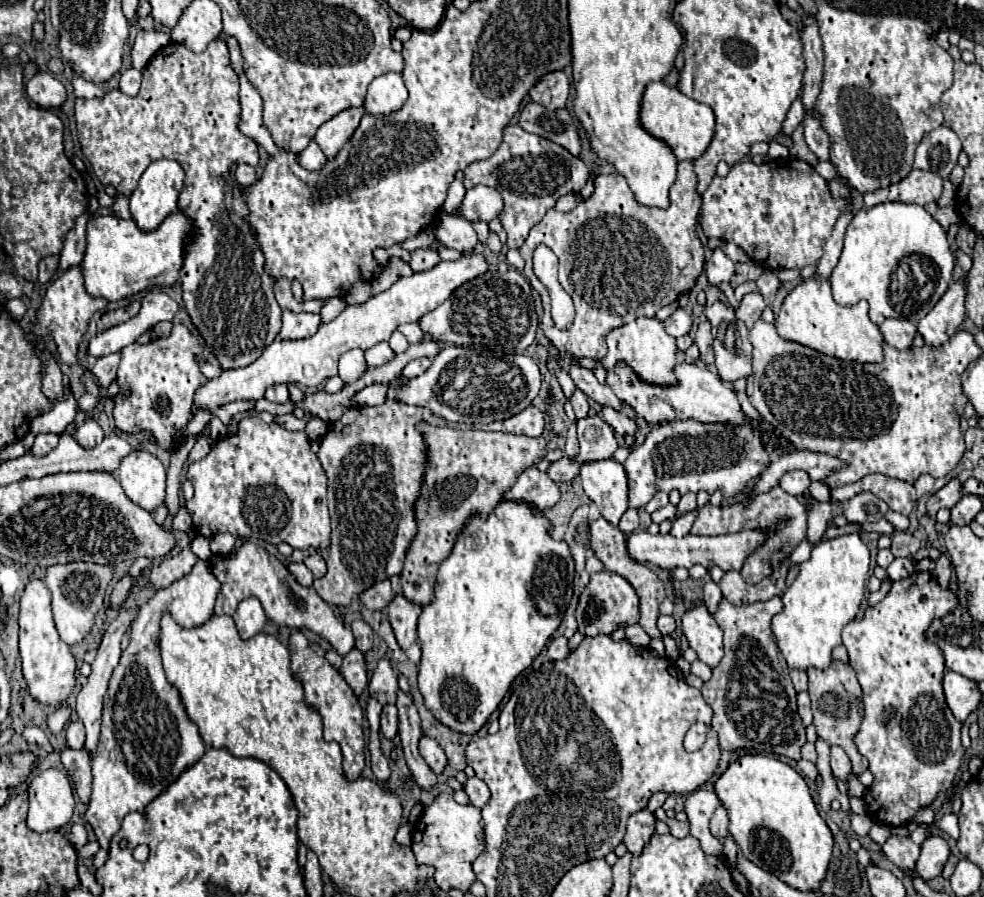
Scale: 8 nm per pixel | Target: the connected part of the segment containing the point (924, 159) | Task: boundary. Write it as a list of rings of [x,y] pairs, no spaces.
[[[940,125],[938,129],[934,129],[922,137],[922,141],[916,149],[914,167],[942,175],[946,179],[944,193],[954,193],[956,187],[948,181],[948,177],[950,177],[950,171],[954,169],[954,165],[958,163],[960,151],[962,151],[962,145],[960,145],[958,135],[952,129]]]

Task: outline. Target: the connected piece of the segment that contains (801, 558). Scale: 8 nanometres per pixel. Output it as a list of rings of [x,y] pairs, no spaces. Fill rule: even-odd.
[[[802,541],[802,543],[794,549],[794,553],[790,555],[790,563],[792,563],[792,565],[800,565],[800,563],[804,563],[806,559],[810,559],[810,549],[812,549],[812,545],[810,545],[808,541]]]

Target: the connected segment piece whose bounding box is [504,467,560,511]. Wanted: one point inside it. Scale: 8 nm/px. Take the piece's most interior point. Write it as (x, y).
(536, 487)

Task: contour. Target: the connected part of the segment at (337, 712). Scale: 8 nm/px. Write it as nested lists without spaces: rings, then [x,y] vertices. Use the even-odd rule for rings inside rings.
[[[295,630],[288,639],[288,651],[290,651],[290,669],[296,681],[302,683],[304,687],[304,699],[310,707],[314,707],[320,717],[322,717],[322,731],[326,741],[334,741],[342,749],[342,775],[350,781],[358,779],[364,769],[364,751],[366,751],[366,741],[362,733],[362,721],[364,721],[364,711],[358,703],[358,697],[352,693],[352,689],[346,685],[344,677],[334,669],[328,659],[326,651],[310,643],[300,630]]]

